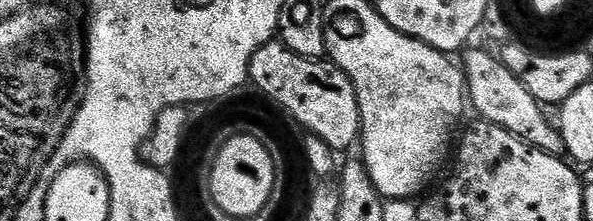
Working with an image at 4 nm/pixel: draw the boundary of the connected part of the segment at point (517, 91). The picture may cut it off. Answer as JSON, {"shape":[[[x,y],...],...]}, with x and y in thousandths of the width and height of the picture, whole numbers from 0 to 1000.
{"shape":[[[796,226],[781,235],[779,317],[786,430],[794,480],[796,466],[803,480],[803,502],[809,516],[804,525],[815,552],[831,557],[867,602],[892,665],[906,665],[929,701],[956,706],[954,638],[948,638],[943,570],[933,543],[931,557],[924,543],[924,520],[917,507],[922,498],[897,434],[894,403],[887,403],[887,385],[880,385],[880,367],[874,367],[874,348],[867,348],[867,330],[860,330],[860,312],[853,312],[853,294],[838,253],[835,267],[823,231]]]}

